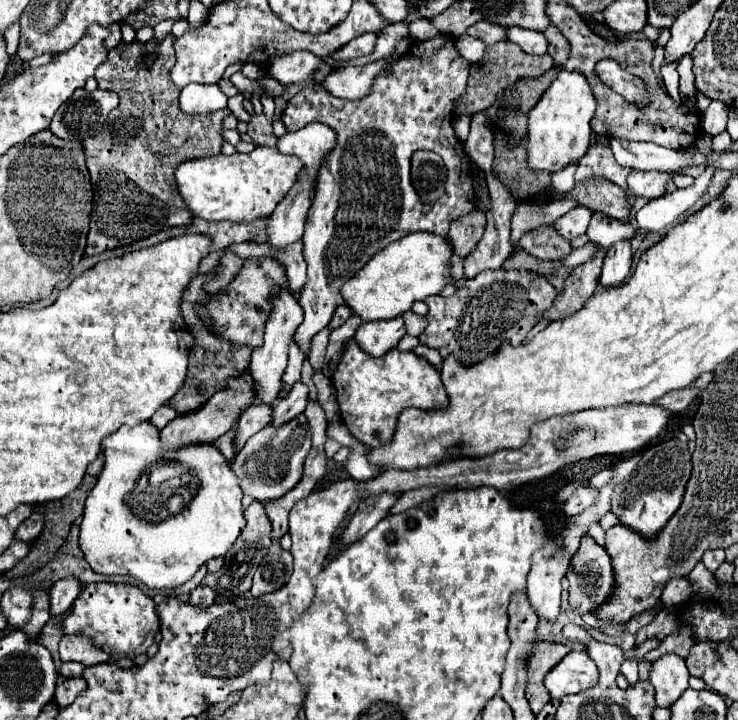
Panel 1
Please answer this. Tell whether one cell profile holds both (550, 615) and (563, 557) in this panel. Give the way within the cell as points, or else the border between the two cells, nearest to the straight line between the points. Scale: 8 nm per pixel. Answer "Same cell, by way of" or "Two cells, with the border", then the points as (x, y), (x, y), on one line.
Same cell, by way of (549, 608)

